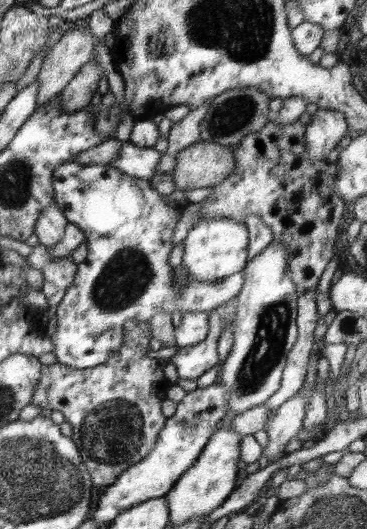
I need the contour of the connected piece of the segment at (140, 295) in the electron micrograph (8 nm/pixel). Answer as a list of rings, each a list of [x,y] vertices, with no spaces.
[[[70,162],[59,166],[59,168],[53,171],[53,182],[52,187],[54,191],[54,199],[57,208],[61,209],[63,215],[67,219],[68,223],[75,224],[83,233],[87,239],[87,257],[83,263],[77,265],[77,273],[75,273],[75,278],[73,278],[73,284],[71,288],[67,290],[67,293],[63,296],[63,299],[55,306],[52,311],[57,316],[57,330],[53,334],[52,342],[54,345],[52,353],[55,354],[57,361],[62,363],[65,368],[73,369],[87,369],[96,365],[101,365],[105,363],[120,347],[124,342],[124,323],[127,320],[138,320],[139,323],[148,323],[150,319],[159,312],[163,313],[197,313],[198,311],[210,312],[212,309],[217,309],[219,306],[225,305],[231,301],[235,301],[236,295],[241,292],[245,278],[243,278],[243,272],[235,273],[230,277],[221,279],[215,282],[209,283],[197,283],[195,281],[189,281],[188,285],[183,287],[183,291],[175,291],[175,279],[173,279],[173,267],[169,265],[169,255],[171,255],[171,250],[173,248],[171,244],[171,239],[173,239],[173,231],[175,231],[175,226],[180,220],[179,212],[183,211],[182,207],[171,207],[163,201],[163,195],[151,187],[149,180],[137,179],[137,177],[131,177],[127,173],[121,173],[113,167],[108,165],[81,165],[81,163]]]

